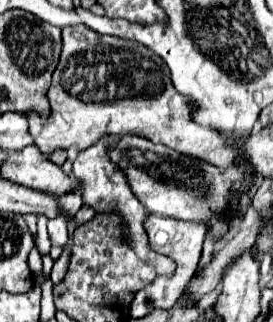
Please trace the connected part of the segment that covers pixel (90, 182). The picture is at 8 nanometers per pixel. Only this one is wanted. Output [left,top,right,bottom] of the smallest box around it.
[73,142,175,274]

